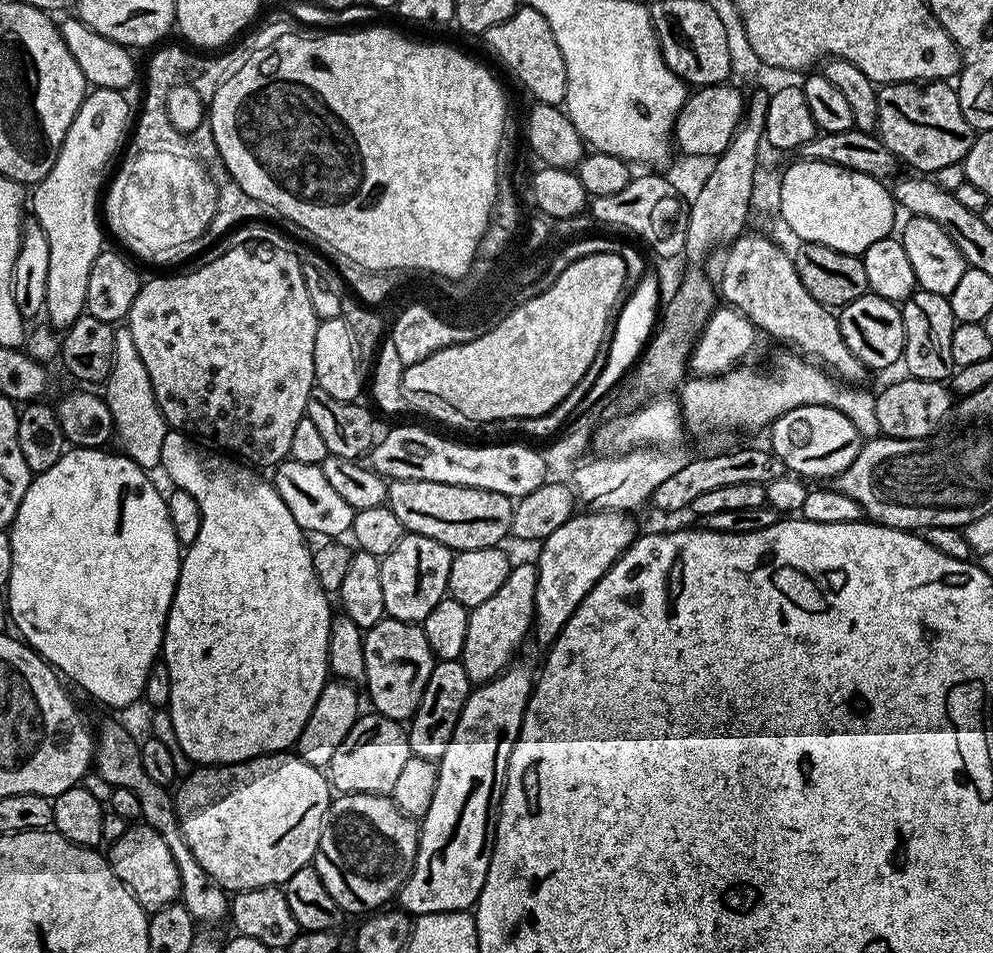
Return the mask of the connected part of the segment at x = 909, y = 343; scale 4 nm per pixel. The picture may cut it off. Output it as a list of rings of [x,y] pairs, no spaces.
[[[917,290],[907,300],[903,301],[902,311],[904,313],[904,354],[902,364],[903,367],[908,367],[907,375],[917,380],[947,381],[954,371],[954,365],[950,358],[950,338],[954,338],[954,330],[958,323],[950,310],[948,297],[942,294]]]

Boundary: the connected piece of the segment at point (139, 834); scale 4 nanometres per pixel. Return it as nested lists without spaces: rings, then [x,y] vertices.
[[[143,822],[133,823],[124,831],[122,838],[111,841],[109,848],[112,849],[106,852],[108,865],[132,891],[145,912],[154,913],[180,900],[178,865],[174,862],[174,854],[170,854],[170,846],[166,846],[166,838],[162,838],[158,830]]]

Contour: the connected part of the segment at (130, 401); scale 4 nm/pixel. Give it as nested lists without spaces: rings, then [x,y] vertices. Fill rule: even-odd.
[[[127,326],[117,327],[114,334],[115,354],[111,374],[104,384],[104,397],[115,420],[115,433],[124,446],[125,455],[131,457],[140,468],[157,469],[160,465],[163,439],[170,429],[154,398],[153,383],[150,382],[150,374],[134,345],[133,335]]]

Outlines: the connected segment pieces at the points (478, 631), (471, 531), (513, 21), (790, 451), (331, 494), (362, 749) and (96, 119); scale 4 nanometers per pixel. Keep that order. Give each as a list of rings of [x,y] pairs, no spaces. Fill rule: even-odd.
[[[513,563],[512,573],[502,582],[498,594],[493,594],[482,602],[482,606],[471,609],[466,626],[466,646],[460,655],[460,661],[466,666],[466,674],[473,685],[485,684],[500,675],[513,663],[516,651],[524,639],[529,639],[536,619],[534,594],[536,584],[536,565]]]
[[[394,480],[388,485],[390,510],[402,522],[405,533],[417,532],[434,538],[456,552],[495,548],[512,531],[513,497],[481,488],[425,480]]]
[[[517,7],[516,13],[506,18],[506,22],[498,22],[498,26],[490,26],[490,30],[483,32],[482,40],[520,79],[521,86],[533,96],[533,101],[563,105],[566,98],[566,58],[562,58],[562,50],[558,50],[558,42],[554,42],[554,30],[550,30],[550,22],[546,22],[538,10]]]
[[[798,406],[779,416],[770,425],[771,432],[770,450],[784,463],[789,473],[801,478],[836,477],[846,470],[846,466],[850,466],[850,462],[854,462],[862,443],[858,426],[854,426],[854,422],[850,422],[842,410],[834,410],[830,406]]]
[[[287,459],[275,465],[274,483],[282,502],[286,502],[286,510],[294,514],[294,522],[303,528],[305,533],[317,532],[320,538],[340,538],[351,533],[352,519],[356,517],[356,509],[350,507],[330,486],[326,474],[322,474],[319,464],[307,464],[294,459]]]
[[[379,714],[371,715],[361,715],[350,734],[342,738],[342,746],[334,750],[334,758],[330,758],[326,772],[331,787],[337,793],[389,795],[394,790],[394,782],[398,779],[402,766],[406,766],[408,757],[412,755],[408,733],[401,721]]]
[[[92,88],[85,96],[78,114],[74,114],[74,122],[70,122],[70,130],[66,130],[66,138],[60,147],[58,158],[39,184],[30,192],[30,212],[40,223],[42,230],[46,230],[46,242],[50,242],[50,270],[46,274],[46,302],[44,312],[51,327],[57,330],[66,330],[80,316],[85,315],[88,303],[86,302],[86,286],[90,282],[90,270],[94,266],[94,258],[105,247],[104,236],[100,233],[100,216],[96,213],[96,203],[101,203],[102,190],[105,187],[104,171],[108,163],[117,156],[130,132],[130,121],[134,116],[134,108],[128,105],[123,91],[118,88]]]

